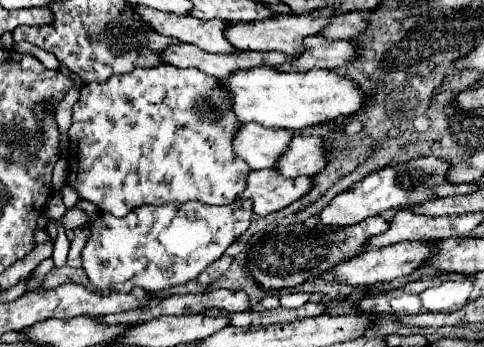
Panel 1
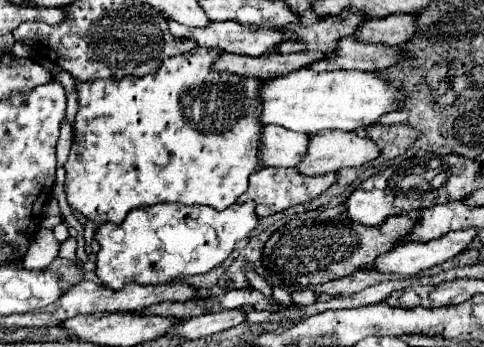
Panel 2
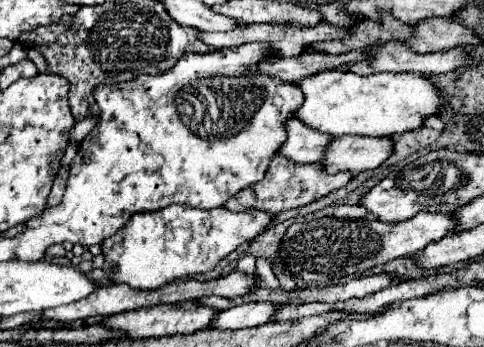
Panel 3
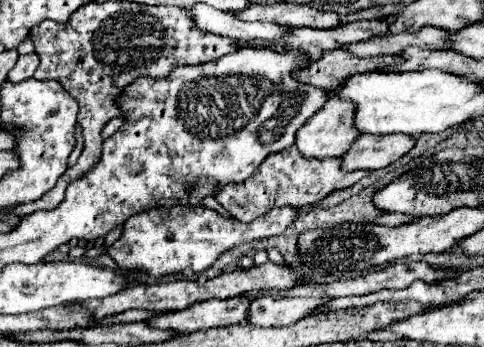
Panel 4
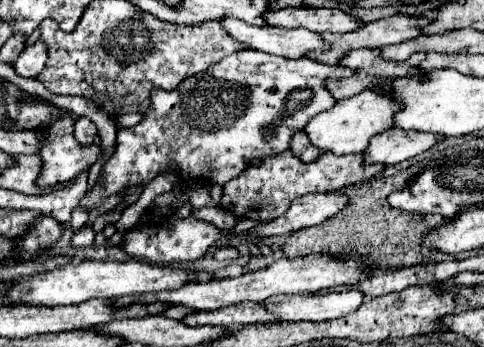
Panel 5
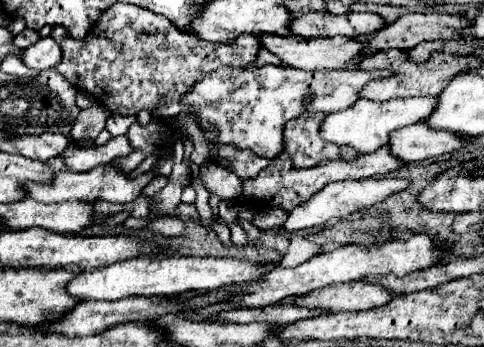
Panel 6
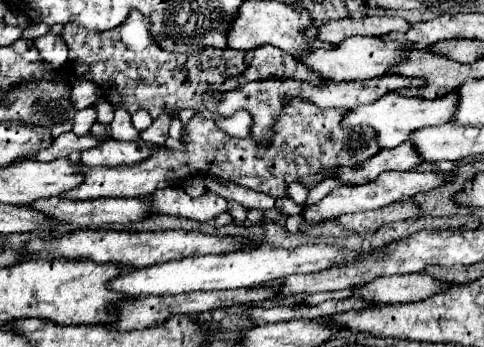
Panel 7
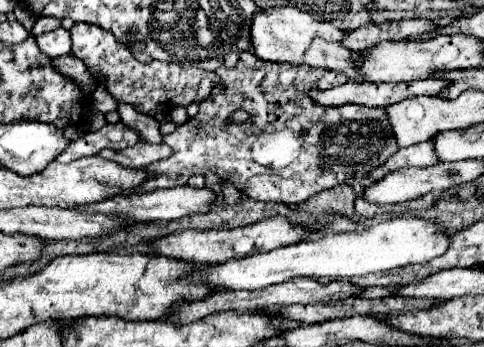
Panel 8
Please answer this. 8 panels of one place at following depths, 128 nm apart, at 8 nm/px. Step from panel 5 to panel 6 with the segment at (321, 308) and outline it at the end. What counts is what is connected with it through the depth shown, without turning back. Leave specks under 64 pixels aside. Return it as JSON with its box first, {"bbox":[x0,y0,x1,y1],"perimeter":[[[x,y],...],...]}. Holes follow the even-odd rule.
{"bbox":[296,282,394,312],"perimeter":[[[352,282],[352,284],[336,284],[328,288],[314,290],[304,294],[296,300],[298,306],[306,308],[322,308],[324,312],[356,312],[356,310],[370,310],[388,304],[394,294],[384,288],[382,284],[372,282]]]}

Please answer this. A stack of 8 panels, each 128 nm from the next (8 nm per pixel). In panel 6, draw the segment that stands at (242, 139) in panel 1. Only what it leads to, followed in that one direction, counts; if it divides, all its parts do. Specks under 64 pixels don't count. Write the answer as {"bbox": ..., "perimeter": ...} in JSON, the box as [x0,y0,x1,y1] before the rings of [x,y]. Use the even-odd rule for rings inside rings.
{"bbox":[320,98,436,154],"perimeter":[[[360,98],[352,108],[328,114],[320,128],[320,134],[328,142],[348,144],[358,152],[368,154],[386,146],[390,132],[394,132],[396,128],[404,128],[404,126],[426,120],[432,114],[432,108],[436,108],[434,98],[394,98],[388,102],[374,102],[368,98]]]}

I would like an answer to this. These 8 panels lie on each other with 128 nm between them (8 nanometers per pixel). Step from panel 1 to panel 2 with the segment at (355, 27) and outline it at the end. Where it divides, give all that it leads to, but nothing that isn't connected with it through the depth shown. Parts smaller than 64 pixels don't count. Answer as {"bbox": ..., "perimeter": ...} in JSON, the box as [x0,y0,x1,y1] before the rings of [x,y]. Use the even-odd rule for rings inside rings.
{"bbox":[356,14,416,46],"perimeter":[[[394,14],[388,18],[368,20],[356,30],[356,38],[386,46],[402,46],[416,34],[414,14]]]}

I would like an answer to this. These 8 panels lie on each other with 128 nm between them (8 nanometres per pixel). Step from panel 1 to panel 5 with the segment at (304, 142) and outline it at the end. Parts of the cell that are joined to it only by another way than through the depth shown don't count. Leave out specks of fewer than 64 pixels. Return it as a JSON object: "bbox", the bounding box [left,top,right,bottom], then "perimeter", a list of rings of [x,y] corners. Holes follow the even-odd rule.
{"bbox":[364,128,440,164],"perimeter":[[[390,128],[370,140],[370,146],[364,152],[366,164],[398,164],[430,150],[438,140],[440,136],[432,136],[430,132]]]}

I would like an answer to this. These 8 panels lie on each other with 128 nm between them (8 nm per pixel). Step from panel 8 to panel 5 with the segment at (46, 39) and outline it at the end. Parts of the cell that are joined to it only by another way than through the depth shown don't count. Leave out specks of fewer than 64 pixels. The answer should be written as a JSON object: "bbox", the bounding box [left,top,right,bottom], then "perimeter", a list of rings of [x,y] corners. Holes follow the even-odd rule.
{"bbox":[14,40,48,78],"perimeter":[[[38,40],[38,42],[30,44],[28,48],[24,48],[24,52],[18,56],[18,60],[14,64],[14,70],[20,76],[34,78],[34,76],[40,74],[46,60],[48,60],[48,48],[42,40]]]}

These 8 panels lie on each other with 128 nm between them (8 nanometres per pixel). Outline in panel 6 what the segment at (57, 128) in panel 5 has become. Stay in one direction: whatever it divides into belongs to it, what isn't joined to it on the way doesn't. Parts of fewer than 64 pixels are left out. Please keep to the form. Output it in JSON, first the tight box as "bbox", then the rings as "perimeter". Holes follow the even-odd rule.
{"bbox":[62,136,132,172],"perimeter":[[[126,136],[112,138],[112,144],[90,146],[90,148],[76,148],[74,144],[62,154],[68,168],[74,172],[88,172],[94,166],[108,164],[120,156],[128,156],[132,152],[132,146]]]}

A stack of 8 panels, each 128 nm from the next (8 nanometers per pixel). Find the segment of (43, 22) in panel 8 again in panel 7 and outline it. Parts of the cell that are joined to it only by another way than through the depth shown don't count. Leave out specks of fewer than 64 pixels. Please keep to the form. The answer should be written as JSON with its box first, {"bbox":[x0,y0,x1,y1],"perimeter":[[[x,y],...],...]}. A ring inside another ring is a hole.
{"bbox":[24,22,50,40],"perimeter":[[[36,22],[36,24],[28,24],[28,28],[24,30],[24,38],[30,38],[30,40],[36,40],[38,36],[44,36],[44,34],[48,34],[50,32],[50,26],[48,24],[40,24],[40,22]]]}

